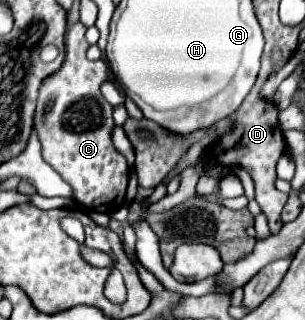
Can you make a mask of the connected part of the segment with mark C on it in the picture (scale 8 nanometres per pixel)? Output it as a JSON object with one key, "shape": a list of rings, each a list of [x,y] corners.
{"shape":[[[83,23],[69,27],[65,63],[41,85],[35,129],[39,133],[45,163],[49,163],[73,187],[73,199],[91,211],[111,215],[125,203],[130,167],[125,157],[113,147],[113,107],[99,91],[109,79],[107,65],[85,57],[89,49],[85,31],[87,27]]]}

